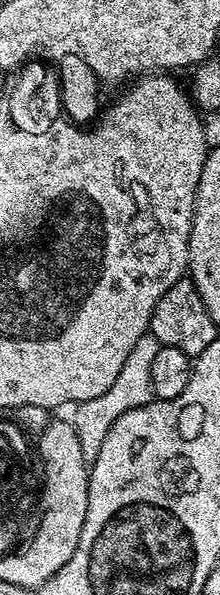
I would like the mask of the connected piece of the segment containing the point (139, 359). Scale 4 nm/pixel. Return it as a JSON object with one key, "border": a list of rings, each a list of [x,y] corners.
{"border":[[[150,331],[147,332],[144,337],[137,339],[133,351],[129,351],[129,359],[125,359],[125,367],[121,367],[117,379],[113,379],[109,391],[97,395],[97,399],[80,401],[74,406],[73,424],[77,431],[77,439],[81,439],[81,455],[85,455],[88,463],[97,459],[97,451],[101,451],[101,443],[105,443],[109,427],[113,427],[113,423],[117,423],[117,419],[121,419],[125,411],[148,405],[150,401],[156,400],[153,391],[153,359],[157,356],[159,347],[159,340]]]}

